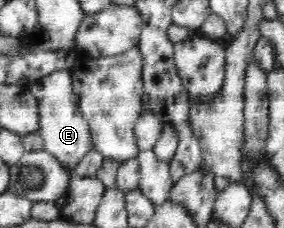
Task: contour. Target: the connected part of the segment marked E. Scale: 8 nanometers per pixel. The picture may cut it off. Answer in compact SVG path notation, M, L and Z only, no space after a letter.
M59 70L38 82L27 86L38 101L40 115L39 133L44 141L44 149L50 153L67 171L74 171L82 157L93 149L89 124L82 116L79 98L73 91L73 80L69 71Z

